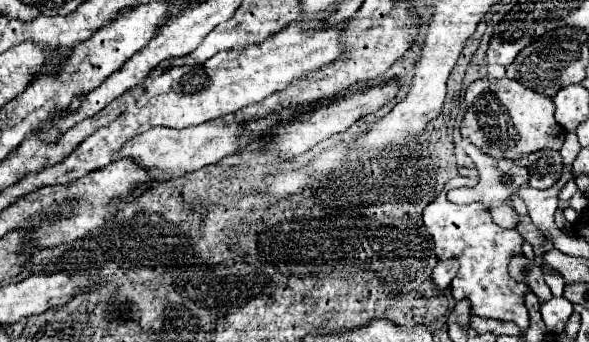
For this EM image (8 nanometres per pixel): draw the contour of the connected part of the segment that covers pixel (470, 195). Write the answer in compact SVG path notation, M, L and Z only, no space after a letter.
M463 139L465 153L473 159L479 171L479 183L475 187L465 187L449 193L451 201L471 203L479 201L485 207L499 207L509 195L513 195L523 183L527 183L529 173L527 167L517 165L511 159L493 159L481 151L467 139Z

